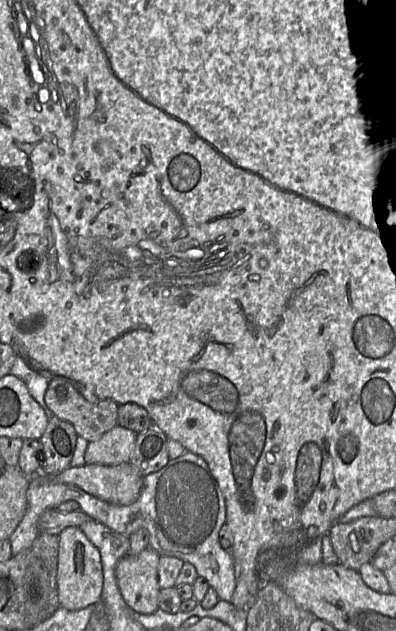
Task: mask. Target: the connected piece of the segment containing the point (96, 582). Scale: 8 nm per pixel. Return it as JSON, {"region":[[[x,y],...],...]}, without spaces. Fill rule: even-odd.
{"region":[[[76,526],[66,527],[58,536],[57,590],[60,607],[77,611],[95,605],[101,599],[103,570],[100,552]]]}

